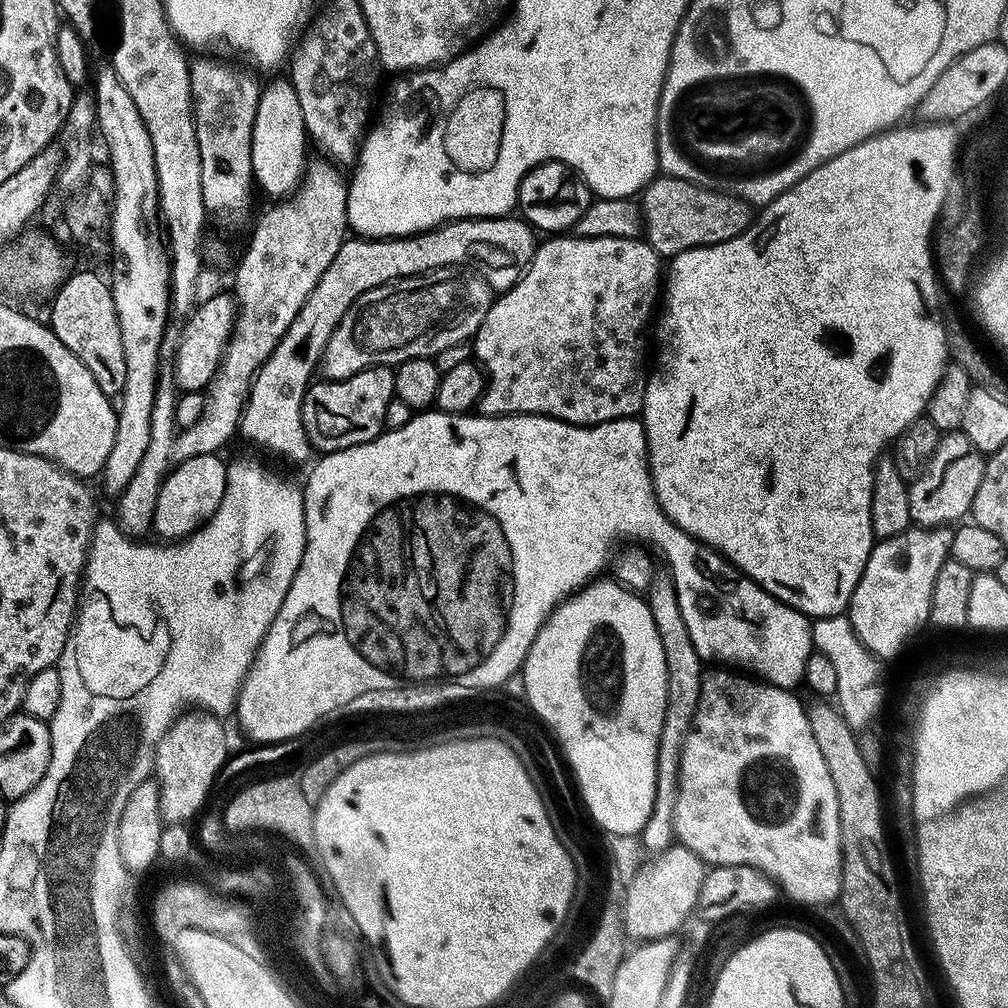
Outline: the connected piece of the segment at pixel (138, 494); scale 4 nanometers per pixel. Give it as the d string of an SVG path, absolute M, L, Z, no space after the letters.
M160 386L157 390L156 401L154 402L153 420L150 422L150 434L152 441L148 443L146 454L142 454L142 462L134 474L134 478L126 486L126 490L119 497L116 504L115 515L118 517L121 532L129 538L144 538L152 532L152 515L158 502L160 486L164 483L165 477L169 475L173 467L172 447L176 441L178 425L176 423L176 401L177 393L166 386Z

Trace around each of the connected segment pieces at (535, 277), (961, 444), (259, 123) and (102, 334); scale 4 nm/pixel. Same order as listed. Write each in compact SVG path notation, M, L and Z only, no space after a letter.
M509 214L506 216L482 216L470 220L450 220L446 224L441 224L438 228L433 228L426 232L418 232L414 236L345 239L344 245L338 250L338 254L334 254L334 262L330 262L330 266L326 266L326 274L322 274L322 278L318 278L318 286L314 286L314 290L310 290L310 298L306 298L302 310L298 310L294 322L290 322L286 334L278 342L274 354L270 354L268 361L258 370L258 374L254 378L252 389L248 395L248 405L244 407L244 417L240 420L239 435L241 437L244 435L250 443L257 444L258 447L265 448L266 451L273 452L276 456L285 456L288 460L304 460L308 455L313 455L314 449L308 442L308 435L302 422L304 394L313 383L314 377L312 377L312 371L314 373L317 371L320 360L326 350L326 342L330 342L330 334L334 334L334 330L340 325L342 318L352 309L352 303L366 290L374 290L383 284L389 284L395 280L405 280L407 276L417 276L435 268L451 268L453 266L468 264L473 264L473 266L468 266L471 266L479 275L484 277L484 281L489 284L493 293L499 294L493 299L490 310L486 310L486 318L482 318L482 326L478 326L474 337L474 356L486 377L484 394L478 401L479 415L549 416L552 420L561 420L567 424L578 424L581 426L605 424L611 420L627 420L639 417L644 406L644 391L648 385L650 375L649 369L647 367L644 369L644 351L647 350L648 344L650 348L649 337L648 340L644 337L644 331L648 328L648 319L652 316L652 307L655 304L657 307L658 293L662 288L662 268L660 272L662 257L640 238L629 238L627 236L582 238L575 234L556 234L551 238L545 239L548 241L545 244L538 245L536 248L535 235L537 236L537 233L527 220Z
M962 431L941 435L938 450L930 458L923 474L911 481L908 490L912 524L921 528L943 528L963 521L971 513L978 486L982 486L985 463L985 453L980 452Z
M284 78L284 80L272 80L267 85L263 85L260 101L258 102L258 110L254 114L254 130L252 131L252 145L250 146L250 154L252 155L252 174L255 180L255 183L258 185L259 191L260 188L268 196L276 196L272 198L287 198L300 187L300 182L302 177L306 172L306 163L304 164L304 155L307 154L309 148L310 152L310 141L308 138L308 131L304 125L304 119L302 118L302 105L298 103L298 94L294 94L294 86L292 85L291 79Z
M76 272L73 276L71 273L64 283L56 289L51 300L52 320L50 319L50 327L52 333L60 339L62 346L66 346L66 350L73 352L84 363L86 370L90 370L90 374L94 374L98 386L102 386L102 390L109 398L120 394L126 382L126 357L122 348L118 312L115 310L109 281L105 277L103 280L96 272Z

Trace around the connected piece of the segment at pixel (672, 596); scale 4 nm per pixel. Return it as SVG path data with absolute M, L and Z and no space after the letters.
M666 574L657 575L649 588L648 608L651 618L661 639L663 654L666 659L667 672L667 702L663 714L662 734L659 735L658 758L656 759L655 800L651 816L640 833L641 847L649 853L663 852L672 846L674 805L677 802L678 766L685 736L692 726L693 715L696 713L698 694L701 692L704 664L694 650L690 640L689 630L686 629L685 619L682 618L681 607L678 606L676 587Z

